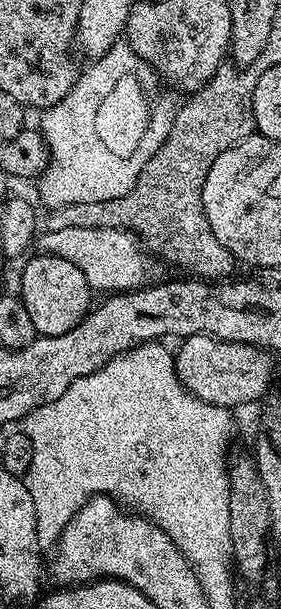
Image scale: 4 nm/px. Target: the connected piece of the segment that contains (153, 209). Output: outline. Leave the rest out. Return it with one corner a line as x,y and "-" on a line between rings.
262,61
255,62
252,66
236,68
231,64
224,64
217,68
217,72
200,90
194,91
191,98
182,107
175,111
175,119
166,140
153,152
149,164
141,168
141,176
133,184
133,188
125,196
117,200
105,200
97,204
69,204
48,213
47,230
57,228
85,228
86,226
100,226
101,228
117,228
129,230
136,235
144,247
156,259
168,262
179,270
184,270
184,275
194,276
199,280
223,280
234,266
236,258
223,247
213,236
209,228
209,220
205,216
203,207
203,189
205,176
209,176
209,168
213,168
213,160
221,156
229,148
233,148
241,140
256,133
255,117
253,116
253,88
257,88
257,80
265,68

